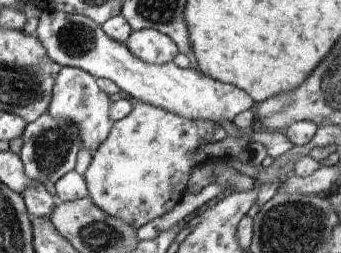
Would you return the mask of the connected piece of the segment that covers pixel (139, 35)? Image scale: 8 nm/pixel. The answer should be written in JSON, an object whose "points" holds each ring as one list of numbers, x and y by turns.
{"points":[[156,29,134,31,125,44,136,58,157,65,173,61,179,53,173,40]]}

